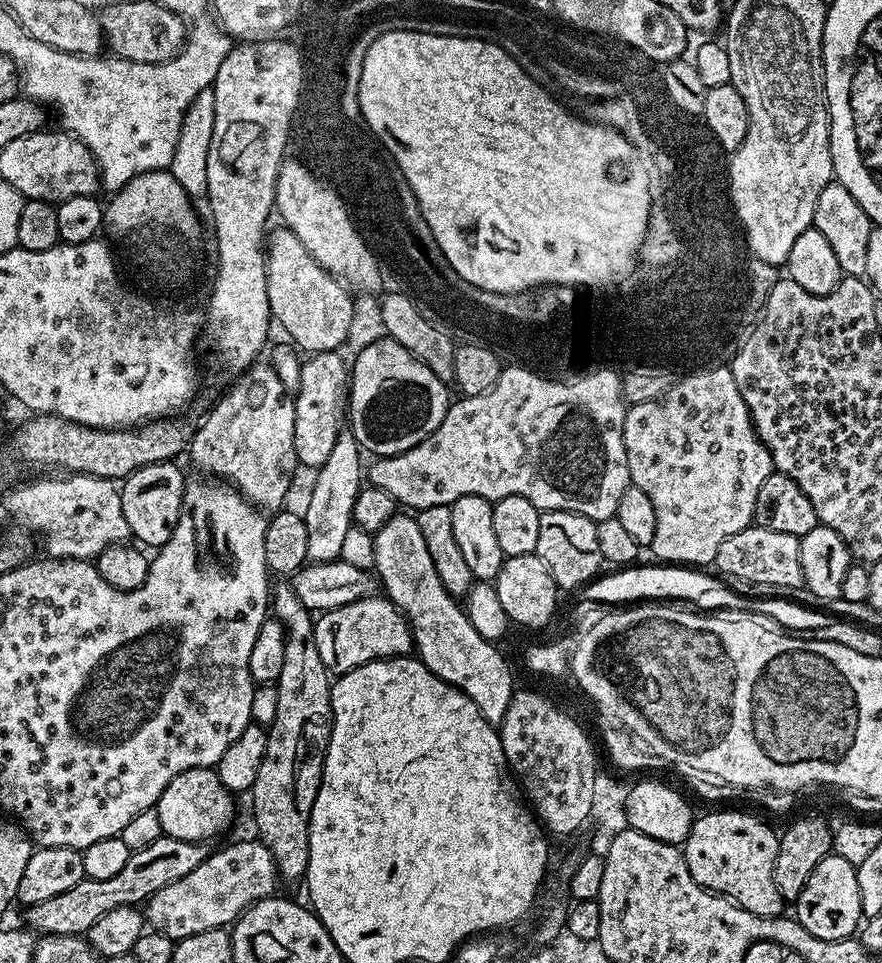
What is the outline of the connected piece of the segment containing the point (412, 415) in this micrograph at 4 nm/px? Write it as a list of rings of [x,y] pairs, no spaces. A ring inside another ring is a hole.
[[[387,338],[368,344],[350,364],[350,387],[346,397],[346,420],[350,431],[365,453],[373,452],[373,457],[397,456],[422,442],[426,437],[438,430],[442,418],[448,412],[450,397],[449,385],[440,380],[410,350],[406,350],[398,342]]]

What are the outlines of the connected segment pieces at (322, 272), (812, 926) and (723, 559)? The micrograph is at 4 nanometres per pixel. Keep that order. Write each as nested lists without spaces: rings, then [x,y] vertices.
[[[289,228],[271,229],[266,244],[264,269],[272,320],[284,327],[289,336],[285,337],[301,353],[337,351],[352,328],[353,293],[315,260]]]
[[[835,854],[822,858],[822,862],[814,866],[814,874],[810,874],[802,894],[794,902],[794,908],[796,919],[810,930],[810,934],[814,934],[814,938],[849,939],[862,924],[856,865]]]
[[[751,527],[726,538],[722,546],[718,546],[715,567],[721,568],[728,576],[736,580],[745,580],[748,584],[773,584],[776,588],[800,588],[804,582],[802,574],[802,558],[798,558],[800,537],[794,534],[778,534],[778,530]]]

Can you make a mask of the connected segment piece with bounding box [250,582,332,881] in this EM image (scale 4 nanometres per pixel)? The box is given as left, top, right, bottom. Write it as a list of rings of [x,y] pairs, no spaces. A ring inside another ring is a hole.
[[[291,583],[275,585],[270,596],[270,612],[279,620],[286,632],[286,662],[282,662],[282,674],[274,685],[278,694],[278,715],[272,727],[267,729],[268,741],[262,766],[258,766],[258,778],[250,789],[252,796],[252,820],[256,823],[258,838],[274,854],[279,879],[296,880],[305,875],[310,858],[310,814],[314,810],[314,798],[322,782],[324,756],[328,753],[328,737],[332,734],[332,684],[330,670],[318,658],[318,646],[314,642],[314,616],[299,600]]]

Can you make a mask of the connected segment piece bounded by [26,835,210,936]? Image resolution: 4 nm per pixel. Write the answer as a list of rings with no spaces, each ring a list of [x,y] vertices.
[[[160,836],[150,846],[142,846],[142,850],[133,852],[131,858],[114,874],[114,878],[85,878],[78,886],[70,886],[70,890],[62,890],[62,894],[54,894],[54,898],[46,898],[46,902],[27,905],[27,927],[40,936],[66,934],[67,936],[84,936],[102,914],[109,910],[118,910],[118,906],[143,905],[162,886],[170,886],[170,882],[178,882],[178,878],[186,878],[190,870],[202,866],[209,856],[209,845],[195,840],[183,840],[173,836]]]

